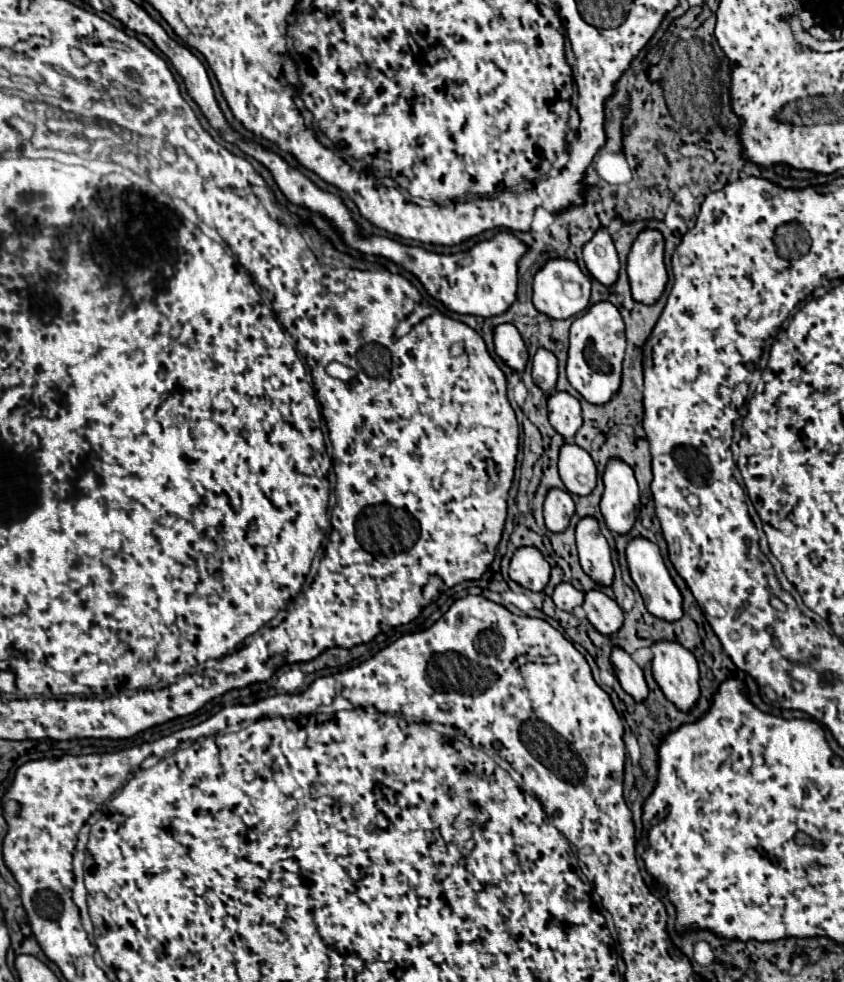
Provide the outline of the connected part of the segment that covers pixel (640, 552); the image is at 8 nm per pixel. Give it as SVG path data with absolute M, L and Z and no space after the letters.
M632 539L628 549L626 549L626 559L628 559L628 567L630 567L630 575L634 579L634 583L638 585L640 593L642 593L642 599L646 603L646 609L658 617L658 619L664 619L668 623L674 623L682 617L682 595L676 587L676 583L672 581L666 565L664 565L664 559L658 551L658 547L654 543L650 543L648 539Z

